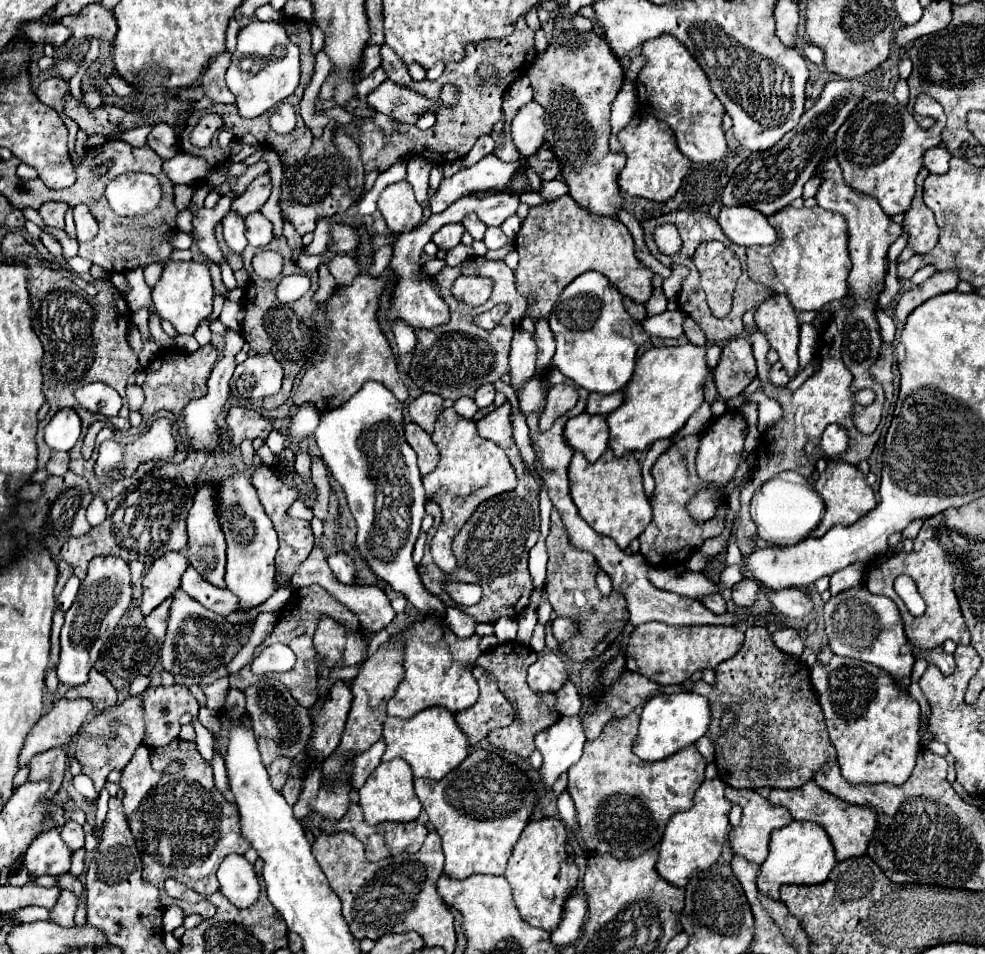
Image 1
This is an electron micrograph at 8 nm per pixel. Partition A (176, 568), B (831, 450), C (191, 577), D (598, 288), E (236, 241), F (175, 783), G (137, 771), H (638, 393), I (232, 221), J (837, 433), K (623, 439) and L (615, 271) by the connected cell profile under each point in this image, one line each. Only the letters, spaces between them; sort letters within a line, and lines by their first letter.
A
B J
C
D
E I
F
G
H K
L

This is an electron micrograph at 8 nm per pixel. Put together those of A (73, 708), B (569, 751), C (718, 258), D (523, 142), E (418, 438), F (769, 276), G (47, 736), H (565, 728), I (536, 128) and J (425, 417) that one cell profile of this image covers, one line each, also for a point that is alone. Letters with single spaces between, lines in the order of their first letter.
A G
B H
C
D I
E
F
J

